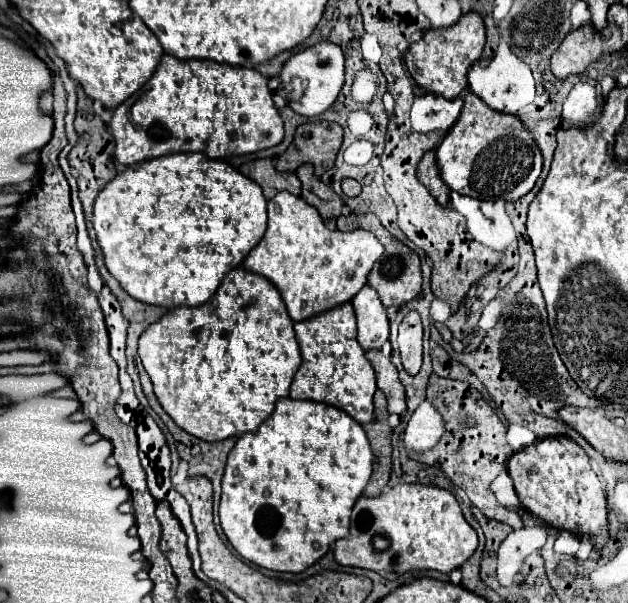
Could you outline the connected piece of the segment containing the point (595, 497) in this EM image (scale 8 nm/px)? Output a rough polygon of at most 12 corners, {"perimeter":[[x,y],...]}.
{"perimeter":[[570,437],[508,459],[524,509],[608,541],[606,483]]}

